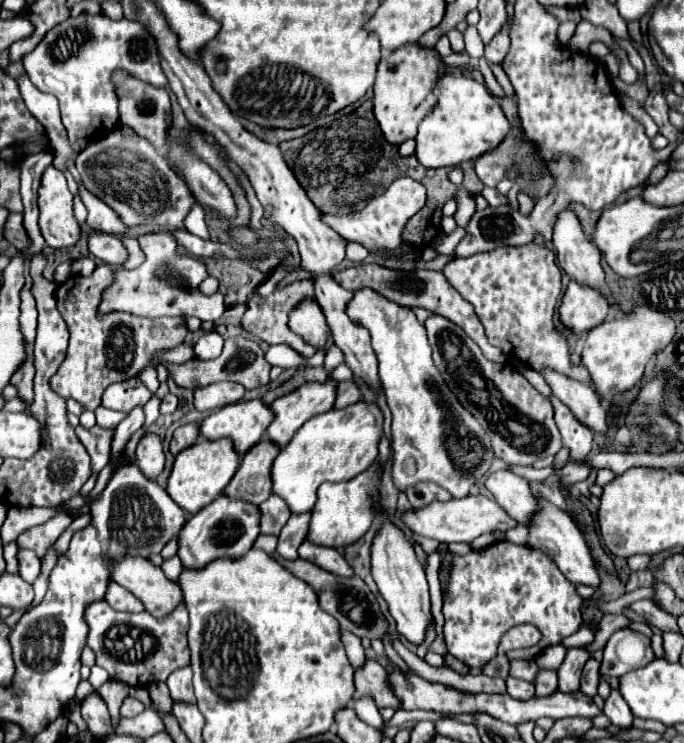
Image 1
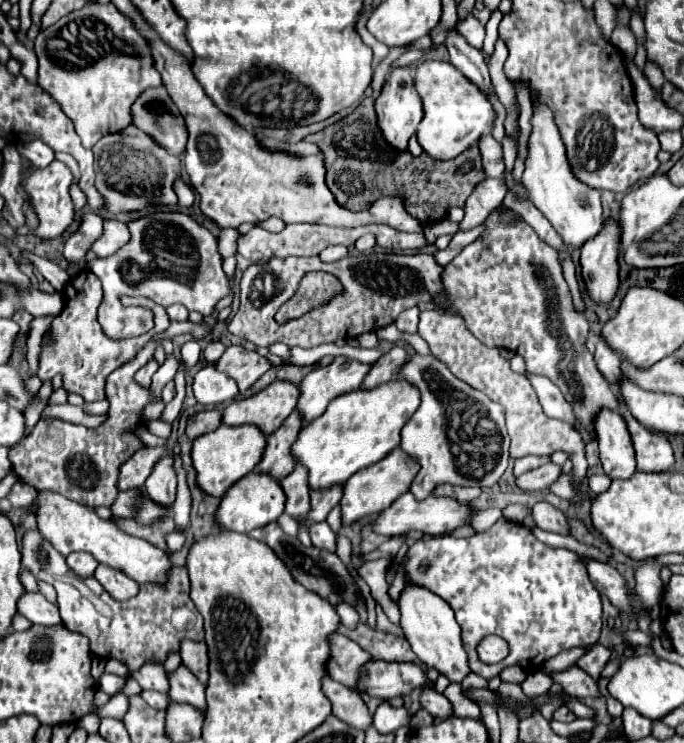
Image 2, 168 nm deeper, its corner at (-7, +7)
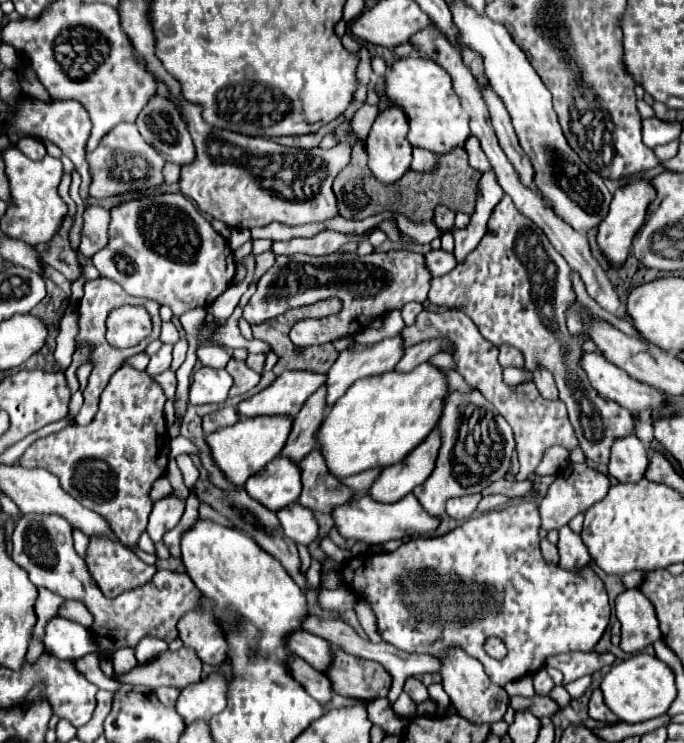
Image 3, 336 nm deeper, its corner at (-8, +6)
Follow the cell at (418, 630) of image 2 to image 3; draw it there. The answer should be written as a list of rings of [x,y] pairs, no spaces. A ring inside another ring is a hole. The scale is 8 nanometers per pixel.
[[[448,649],[448,657],[444,657],[440,661],[442,661],[442,673],[440,673],[442,685],[452,701],[452,707],[456,709],[456,715],[460,715],[476,725],[480,725],[480,723],[492,725],[492,723],[498,723],[504,719],[506,709],[508,709],[508,693],[504,691],[504,687],[498,689],[486,677],[486,673],[478,661],[474,661],[466,653],[462,653],[462,649]]]

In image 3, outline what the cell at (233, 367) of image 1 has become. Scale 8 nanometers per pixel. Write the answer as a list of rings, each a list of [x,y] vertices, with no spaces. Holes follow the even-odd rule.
[[[230,359],[226,371],[228,371],[230,377],[234,379],[234,385],[232,385],[232,389],[230,389],[230,397],[242,395],[242,393],[250,391],[250,389],[256,387],[258,381],[260,381],[260,375],[258,375],[256,371],[252,371],[244,361]]]

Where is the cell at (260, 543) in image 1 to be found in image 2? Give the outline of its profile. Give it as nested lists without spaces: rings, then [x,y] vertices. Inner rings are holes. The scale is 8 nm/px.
[[[283,513],[277,520],[277,523],[282,528],[287,536],[296,537],[298,534],[298,522],[288,516],[287,514]]]

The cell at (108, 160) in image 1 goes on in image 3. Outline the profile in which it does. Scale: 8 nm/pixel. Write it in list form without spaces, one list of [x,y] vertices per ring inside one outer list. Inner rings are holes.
[[[120,123],[110,133],[106,133],[100,141],[100,145],[86,155],[92,183],[90,183],[90,195],[92,197],[112,197],[122,195],[136,189],[148,189],[160,185],[162,179],[162,167],[164,161],[142,141],[142,135],[138,133],[138,127],[134,123]]]

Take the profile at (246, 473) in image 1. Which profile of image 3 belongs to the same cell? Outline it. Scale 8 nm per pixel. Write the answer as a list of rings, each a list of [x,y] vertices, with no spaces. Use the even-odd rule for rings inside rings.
[[[322,385],[294,417],[294,429],[280,453],[282,457],[288,457],[298,463],[302,461],[302,457],[306,457],[306,453],[316,447],[316,433],[324,421],[326,407],[326,385]]]

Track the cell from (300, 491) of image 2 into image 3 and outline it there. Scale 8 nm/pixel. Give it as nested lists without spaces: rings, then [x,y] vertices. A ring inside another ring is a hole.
[[[320,449],[310,451],[300,461],[300,469],[304,489],[298,501],[308,509],[330,513],[330,507],[348,503],[352,499],[352,489],[348,489],[328,471]]]

